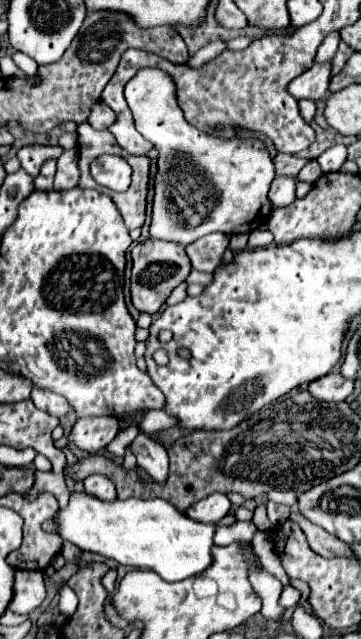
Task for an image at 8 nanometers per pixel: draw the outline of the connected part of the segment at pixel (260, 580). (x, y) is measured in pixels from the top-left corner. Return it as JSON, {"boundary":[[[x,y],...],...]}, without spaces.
{"boundary":[[[265,569],[263,571],[253,571],[251,573],[251,583],[253,583],[253,589],[257,591],[257,595],[263,599],[263,609],[261,609],[261,615],[265,619],[273,619],[273,621],[279,621],[283,615],[285,615],[285,607],[279,605],[279,597],[281,597],[281,591],[283,591],[283,585],[281,581],[277,581],[271,573],[267,573]]]}

